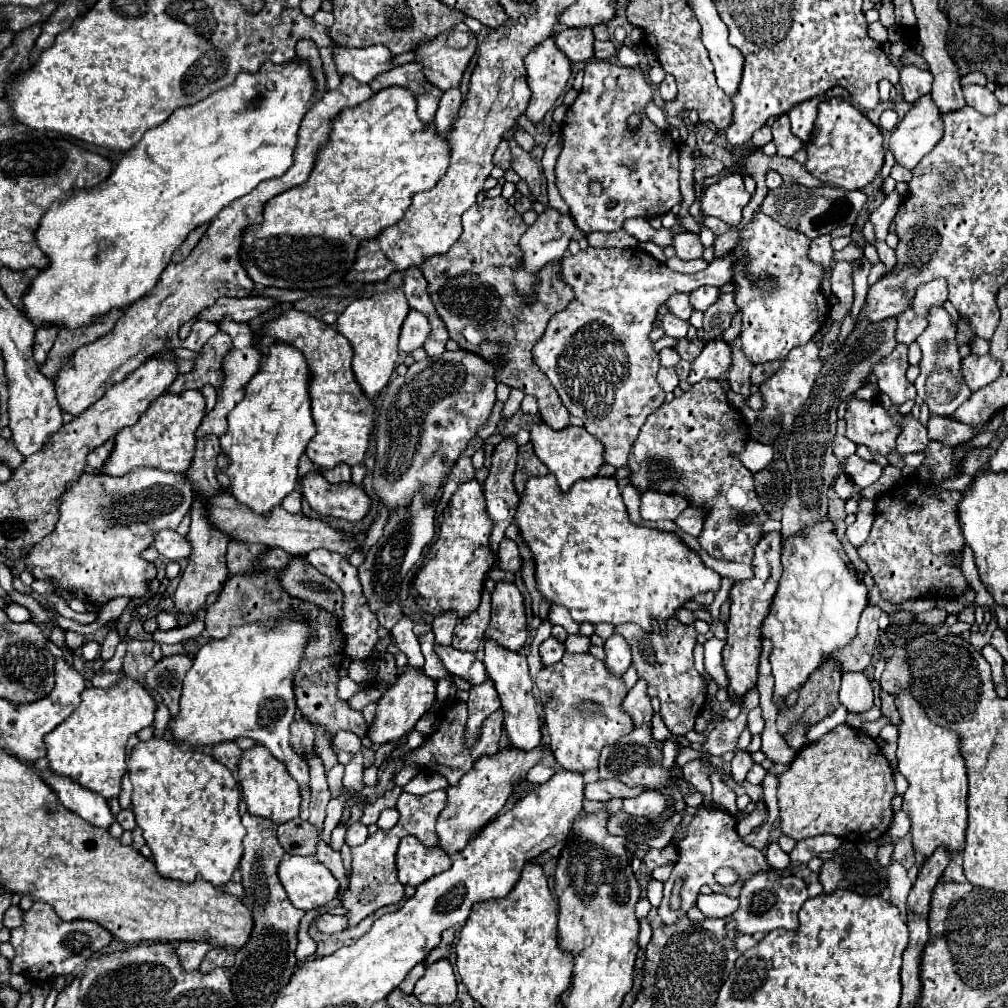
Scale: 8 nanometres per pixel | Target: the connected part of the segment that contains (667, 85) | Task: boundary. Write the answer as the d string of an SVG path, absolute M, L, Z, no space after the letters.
M667 74L667 76L665 76L665 80L661 82L659 90L661 90L661 98L663 98L665 102L671 102L671 100L675 100L675 92L677 92L675 78L673 78L671 74Z

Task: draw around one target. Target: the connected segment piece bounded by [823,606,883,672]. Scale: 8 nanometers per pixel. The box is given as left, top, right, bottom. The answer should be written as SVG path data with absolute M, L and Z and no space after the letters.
M867 606L861 614L857 636L845 648L839 648L839 650L823 656L823 660L829 660L829 658L837 660L841 664L841 672L851 672L851 670L863 672L869 666L871 656L873 656L877 632L879 632L877 620L879 620L881 612L883 610L877 606Z

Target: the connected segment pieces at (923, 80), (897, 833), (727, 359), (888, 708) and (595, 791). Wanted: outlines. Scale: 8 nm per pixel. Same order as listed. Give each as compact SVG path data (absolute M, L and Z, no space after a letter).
M903 66L901 68L901 92L903 92L903 100L913 104L917 102L921 96L931 92L931 84L933 84L933 76L929 70L919 70L917 66Z
M901 810L901 812L895 812L893 824L891 824L891 828L889 828L889 834L895 836L895 838L903 838L909 830L911 830L911 822L907 820L905 812L903 812L903 810Z
M711 340L705 344L705 350L701 356L691 364L691 374L689 374L689 384L701 382L705 378L721 380L725 372L731 368L731 344L723 340Z
M881 692L881 712L883 712L883 716L891 718L891 724L899 726L901 718L899 718L899 712L895 708L895 700L893 700L893 696L889 692Z
M595 780L585 784L585 798L597 802L609 802L611 798L633 798L639 796L643 788L627 788L619 780Z

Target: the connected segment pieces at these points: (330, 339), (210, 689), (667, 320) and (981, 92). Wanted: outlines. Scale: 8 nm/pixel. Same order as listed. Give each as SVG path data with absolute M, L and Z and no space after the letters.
M289 310L265 324L261 336L263 334L269 334L279 342L293 344L309 362L313 374L309 386L311 410L317 424L317 434L307 446L307 456L311 462L319 464L321 468L335 468L337 464L361 464L369 450L369 440L375 426L375 402L363 396L363 390L359 388L351 370L351 342L329 324L319 322L299 310Z
M283 618L275 628L261 624L231 628L225 640L209 640L203 644L191 670L185 674L179 714L167 722L175 744L191 752L201 746L253 738L285 764L297 784L307 786L309 768L289 744L289 724L295 714L293 674L299 668L303 648L311 636L313 630L303 618L299 622L287 622Z
M667 314L663 318L663 328L665 328L665 334L667 336L673 336L677 340L685 338L687 336L687 330L689 330L689 322L681 320L681 318L675 318L675 314Z
M967 84L963 86L963 96L967 106L975 108L981 114L995 114L999 110L999 102L995 94L987 86L977 86L977 84Z

